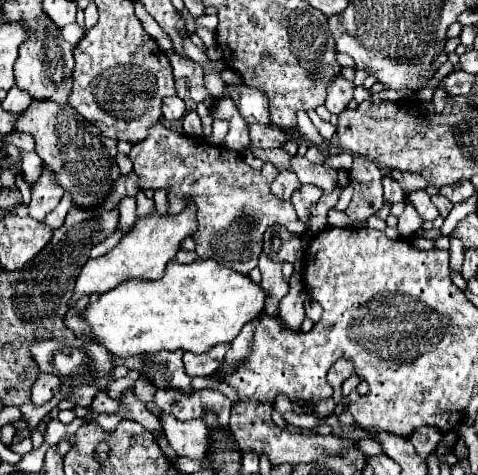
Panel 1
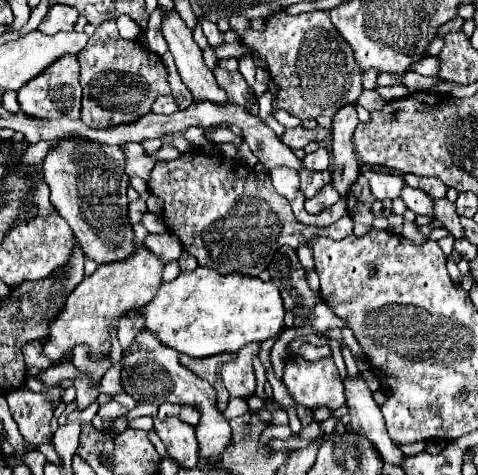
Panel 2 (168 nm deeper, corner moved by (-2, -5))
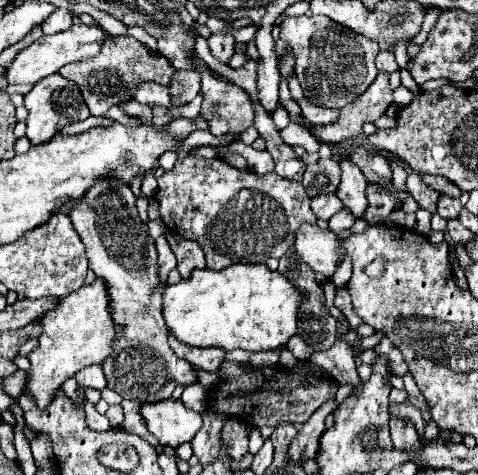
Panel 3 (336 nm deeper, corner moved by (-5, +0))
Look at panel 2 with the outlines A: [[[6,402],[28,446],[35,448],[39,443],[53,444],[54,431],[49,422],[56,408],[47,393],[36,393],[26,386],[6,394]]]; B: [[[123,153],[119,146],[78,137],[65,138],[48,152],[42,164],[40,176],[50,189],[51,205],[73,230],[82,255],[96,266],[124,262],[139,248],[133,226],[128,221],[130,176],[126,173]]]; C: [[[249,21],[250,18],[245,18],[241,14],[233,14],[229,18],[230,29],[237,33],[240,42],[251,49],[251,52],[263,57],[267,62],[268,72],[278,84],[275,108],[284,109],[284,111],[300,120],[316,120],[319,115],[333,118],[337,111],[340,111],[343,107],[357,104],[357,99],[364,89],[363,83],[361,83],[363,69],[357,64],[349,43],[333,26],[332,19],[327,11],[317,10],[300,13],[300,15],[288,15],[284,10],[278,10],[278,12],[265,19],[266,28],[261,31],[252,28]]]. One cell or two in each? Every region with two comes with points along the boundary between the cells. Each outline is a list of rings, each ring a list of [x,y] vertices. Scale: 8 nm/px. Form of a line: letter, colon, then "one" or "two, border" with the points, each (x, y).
A: one
B: one
C: one

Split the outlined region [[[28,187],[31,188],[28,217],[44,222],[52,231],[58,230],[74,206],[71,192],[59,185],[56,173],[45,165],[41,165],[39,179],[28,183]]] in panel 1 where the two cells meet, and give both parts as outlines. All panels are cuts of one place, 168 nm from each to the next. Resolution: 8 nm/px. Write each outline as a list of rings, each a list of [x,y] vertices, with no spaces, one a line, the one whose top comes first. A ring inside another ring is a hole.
[[[41,165],[40,176],[37,181],[28,183],[31,188],[31,202],[28,205],[28,217],[43,221],[48,212],[51,212],[66,192],[58,183],[56,173]]]
[[[64,192],[59,204],[57,204],[51,212],[48,212],[42,222],[44,222],[44,224],[52,231],[58,230],[64,223],[65,217],[69,213],[69,209],[73,206],[73,196],[71,192]]]

